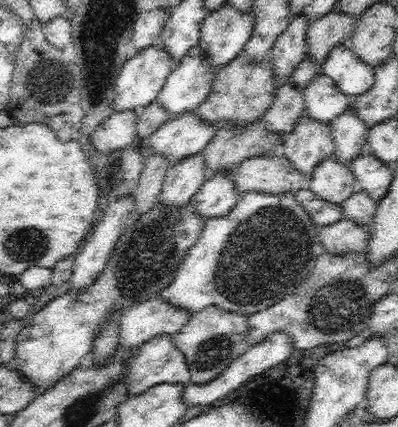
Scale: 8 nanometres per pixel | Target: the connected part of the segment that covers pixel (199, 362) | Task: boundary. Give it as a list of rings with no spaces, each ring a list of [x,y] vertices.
[[[209,306],[191,313],[185,326],[172,335],[173,344],[185,355],[190,370],[190,382],[204,385],[219,376],[230,364],[248,348],[246,332],[248,315],[229,312]]]

